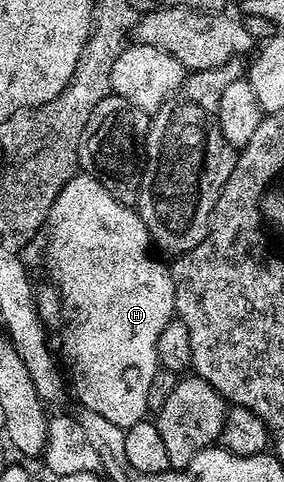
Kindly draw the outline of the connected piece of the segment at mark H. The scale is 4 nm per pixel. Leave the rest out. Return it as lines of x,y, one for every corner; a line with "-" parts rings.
77,173
56,195
44,227
35,239
35,249
48,278
48,283
35,288
36,310
70,380
70,391
76,394
77,404
94,410
113,425
125,429
134,425
149,414
147,393
158,368
158,333
166,329
176,314
172,272
152,256
154,244
139,211
110,197
94,177

